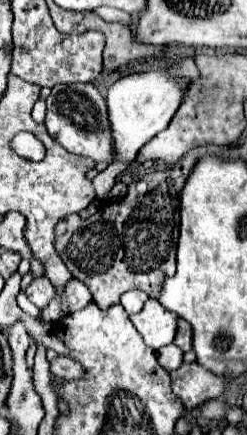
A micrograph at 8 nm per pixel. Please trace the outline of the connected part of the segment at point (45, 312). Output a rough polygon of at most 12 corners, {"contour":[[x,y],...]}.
{"contour":[[70,279],[42,309],[54,323],[92,301],[88,287]]}

